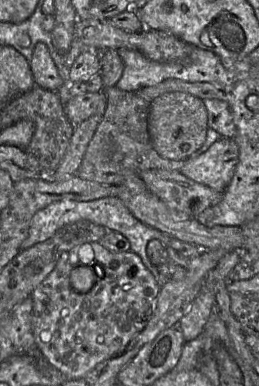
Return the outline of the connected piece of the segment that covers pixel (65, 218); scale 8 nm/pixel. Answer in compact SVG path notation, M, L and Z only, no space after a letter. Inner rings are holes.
M109 196L92 201L63 199L52 202L34 214L30 223L28 236L20 245L20 250L22 251L28 249L37 243L49 239L61 227L79 220L88 220L105 227L108 231L117 231L121 233L129 241L130 250L141 258L145 267L153 274L160 285L162 286L165 282L168 282L159 276L157 267L150 262L146 249L149 241L152 239L158 239L163 243L163 246L167 250L173 236L146 225L138 220L118 197Z

